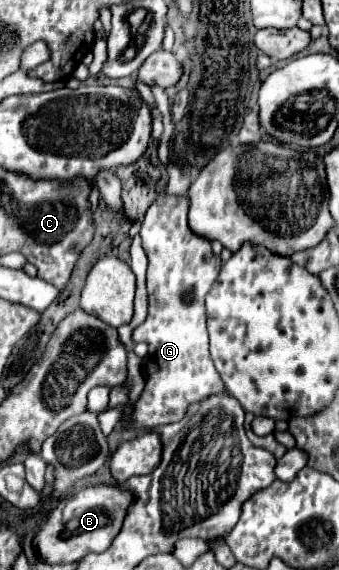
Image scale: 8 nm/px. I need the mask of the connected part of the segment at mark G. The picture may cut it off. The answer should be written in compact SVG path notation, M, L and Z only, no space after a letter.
M161 193L147 209L141 227L143 247L149 257L149 315L145 323L133 331L131 339L133 343L149 343L149 355L145 359L147 383L133 411L135 425L145 429L179 421L191 403L225 391L225 385L209 359L209 337L205 327L205 295L219 275L221 261L213 253L211 243L205 237L193 235L189 229L187 207L189 201L185 195Z

